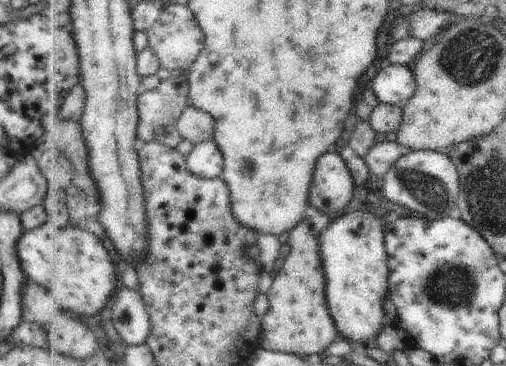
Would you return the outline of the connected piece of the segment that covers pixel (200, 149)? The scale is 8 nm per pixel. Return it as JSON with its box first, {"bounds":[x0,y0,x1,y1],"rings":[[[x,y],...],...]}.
{"bounds":[187,140,226,178],"rings":[[[216,140],[195,145],[187,157],[189,167],[203,178],[220,178],[225,171],[226,158]]]}

